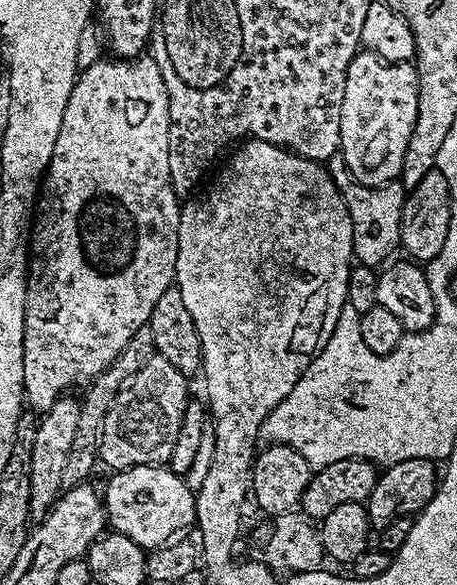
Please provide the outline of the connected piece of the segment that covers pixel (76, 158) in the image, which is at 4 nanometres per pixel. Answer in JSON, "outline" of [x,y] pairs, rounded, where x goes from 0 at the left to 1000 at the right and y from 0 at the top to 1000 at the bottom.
{"outline":[[[302,96],[280,103],[245,103],[247,106],[204,106],[195,115],[175,121],[173,132],[160,142],[155,150],[155,164],[147,171],[147,185],[138,185],[138,212],[129,212],[129,232],[120,238],[120,260],[112,260],[112,274],[107,284],[85,313],[85,330],[77,347],[77,364],[68,373],[68,405],[59,414],[59,474],[55,477],[55,566],[50,568],[50,656],[55,658],[53,685],[59,689],[61,699],[72,704],[96,704],[112,697],[112,691],[120,691],[125,680],[136,679],[158,660],[171,663],[184,662],[201,653],[208,643],[217,643],[225,634],[243,624],[252,615],[252,609],[260,609],[260,602],[269,602],[269,595],[278,591],[278,581],[287,581],[287,574],[295,568],[304,568],[304,561],[322,556],[330,533],[339,526],[339,513],[348,513],[348,506],[357,506],[357,499],[365,499],[365,492],[381,487],[387,467],[383,465],[383,444],[387,443],[387,398],[392,397],[392,376],[396,374],[396,352],[392,350],[392,335],[379,325],[379,309],[374,308],[374,287],[365,287],[365,253],[370,251],[370,166],[365,164],[365,150],[357,144],[357,130],[348,123],[348,109],[330,96]]]}

